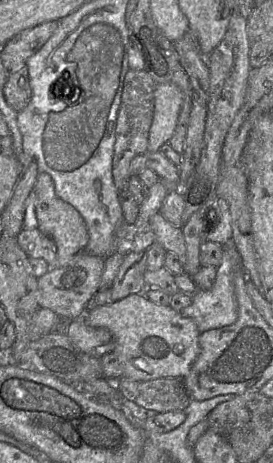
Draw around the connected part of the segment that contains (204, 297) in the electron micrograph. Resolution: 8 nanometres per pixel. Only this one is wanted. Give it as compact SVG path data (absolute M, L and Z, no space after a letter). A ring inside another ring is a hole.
M232 238L231 243L223 245L223 247L223 258L221 264L217 267L213 286L208 290L197 289L192 296L191 304L181 312L183 316L194 320L200 333L234 324L238 318L237 302L234 294L234 277L236 270L242 268L242 260L232 242Z

